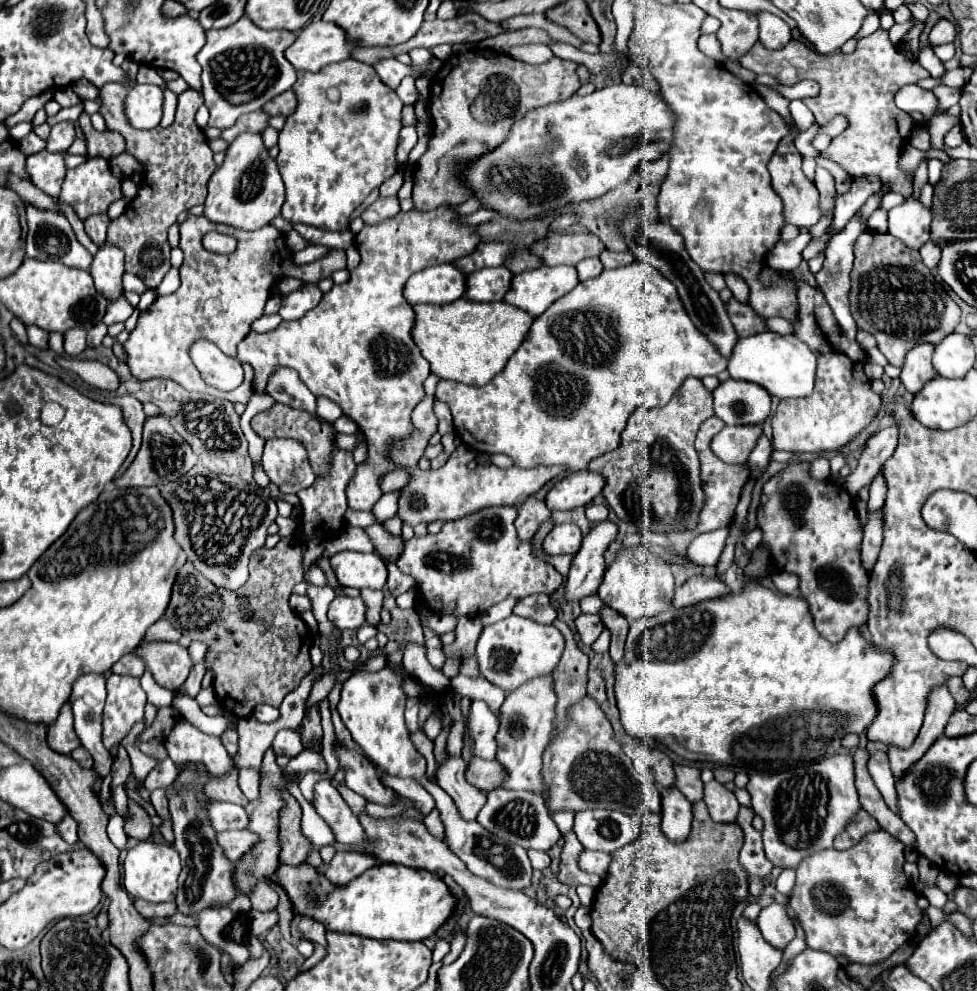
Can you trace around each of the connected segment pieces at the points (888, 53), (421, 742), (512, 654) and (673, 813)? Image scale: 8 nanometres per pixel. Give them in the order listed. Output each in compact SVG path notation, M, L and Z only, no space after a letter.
M878 29L876 33L860 39L854 53L848 55L842 51L820 55L810 45L796 39L778 51L770 51L762 43L756 43L748 55L740 57L740 65L756 75L772 75L782 85L814 79L820 85L820 95L816 99L804 99L804 103L814 113L816 123L830 123L836 115L848 119L844 133L834 137L822 155L840 165L854 179L874 175L890 191L904 197L912 195L912 175L900 169L900 155L912 133L918 127L928 131L928 123L914 121L910 115L900 111L894 105L894 93L902 85L928 79L930 73L918 61L908 59L898 45L892 45L888 31Z
M422 731L412 733L412 735L410 735L410 741L412 741L412 743L420 749L420 753L426 757L426 761L428 761L428 777L432 777L434 771L436 771L436 761L434 761L434 753L432 753L434 743L432 743Z
M510 615L504 621L486 625L476 647L480 675L484 675L490 683L502 687L506 693L514 691L534 677L550 675L560 661L562 651L564 637L554 625L540 625L518 615Z
M676 787L662 791L662 831L672 841L686 839L692 823L692 805Z

